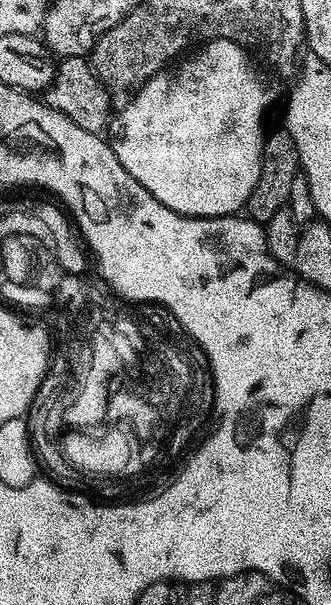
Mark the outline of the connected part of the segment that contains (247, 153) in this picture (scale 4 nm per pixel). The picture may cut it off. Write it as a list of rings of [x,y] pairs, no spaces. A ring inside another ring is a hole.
[[[217,39],[203,42],[199,48],[189,52],[183,60],[176,63],[181,63],[181,65],[173,64],[171,67],[153,75],[141,89],[135,90],[125,100],[129,101],[125,103],[124,110],[117,117],[115,114],[110,144],[114,155],[118,155],[118,163],[122,163],[122,167],[126,167],[128,174],[138,183],[142,183],[142,187],[146,187],[146,191],[150,191],[150,195],[154,195],[154,199],[158,199],[158,203],[170,207],[170,211],[181,213],[187,217],[231,217],[239,214],[247,206],[250,191],[254,191],[254,183],[258,183],[258,175],[262,171],[262,163],[264,162],[266,129],[260,126],[264,121],[260,112],[268,105],[268,89],[264,86],[264,81],[260,78],[255,63],[248,57],[251,57],[249,50],[238,44],[237,41]]]

